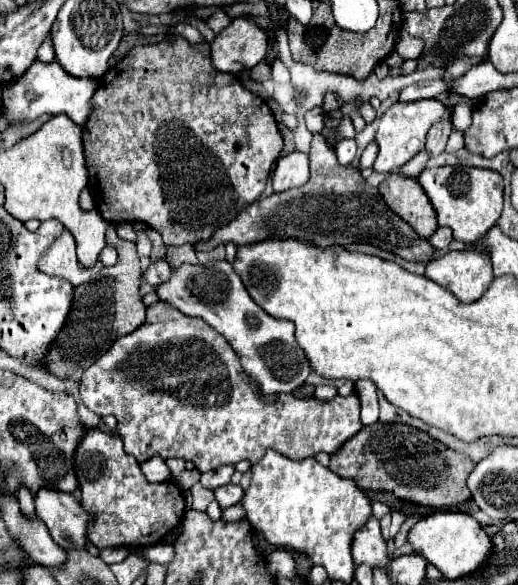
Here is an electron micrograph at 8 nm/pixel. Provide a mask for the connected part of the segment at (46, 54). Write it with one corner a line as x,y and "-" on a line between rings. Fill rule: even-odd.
50,36
40,44
40,48
38,48
38,58
44,60
44,62
50,62
50,60
54,58
54,44
52,44

